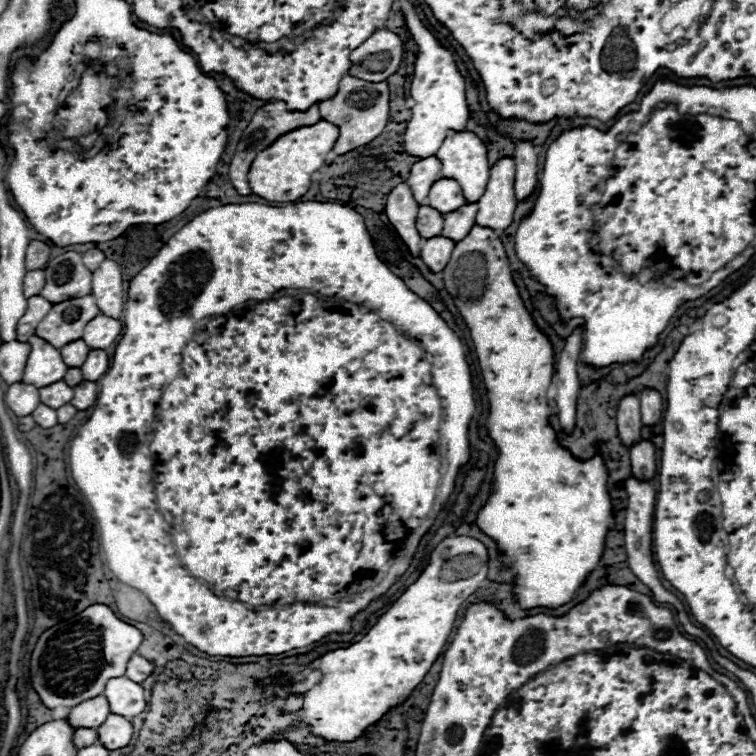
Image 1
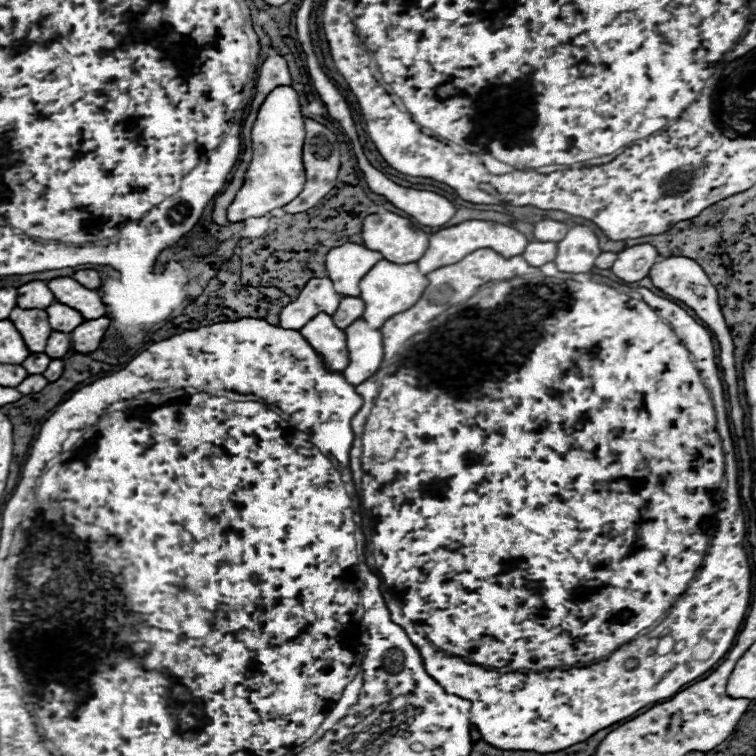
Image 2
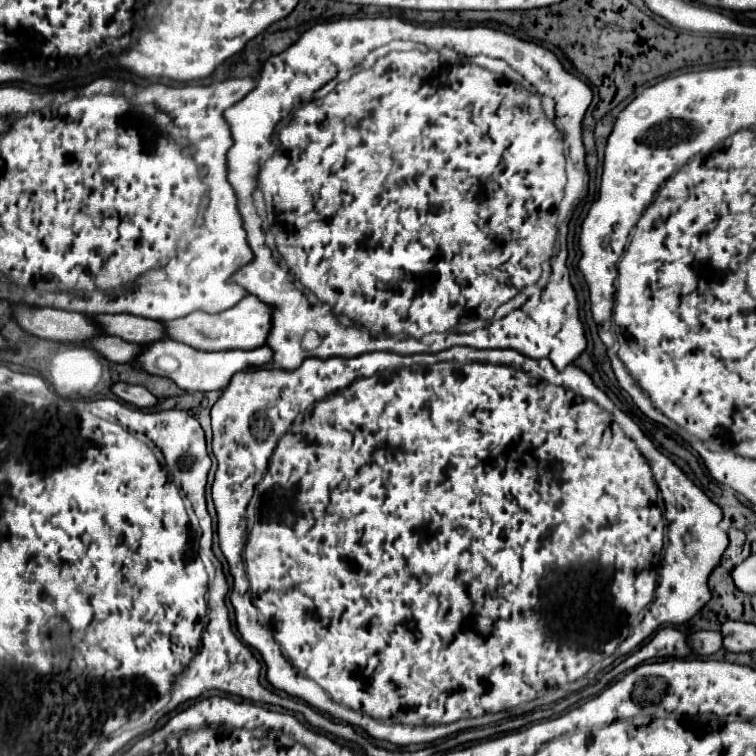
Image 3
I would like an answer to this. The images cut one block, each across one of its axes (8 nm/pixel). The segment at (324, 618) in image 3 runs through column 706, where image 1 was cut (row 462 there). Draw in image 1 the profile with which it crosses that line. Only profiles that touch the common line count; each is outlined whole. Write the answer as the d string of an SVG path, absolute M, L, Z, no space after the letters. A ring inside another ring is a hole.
M474 224L468 236L456 242L442 274L476 346L490 398L486 428L500 450L494 468L494 490L476 524L498 542L504 560L508 556L516 558L510 570L516 578L514 592L522 608L558 608L574 596L586 574L596 568L604 538L614 528L612 502L606 490L608 470L600 456L586 462L576 460L556 442L556 432L548 426L546 392L554 376L552 344L524 308L498 234Z

